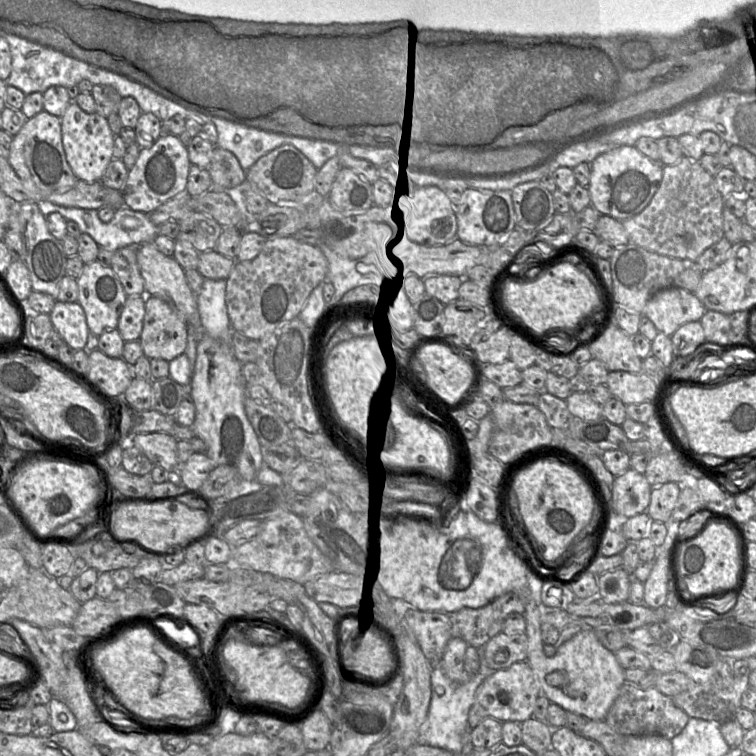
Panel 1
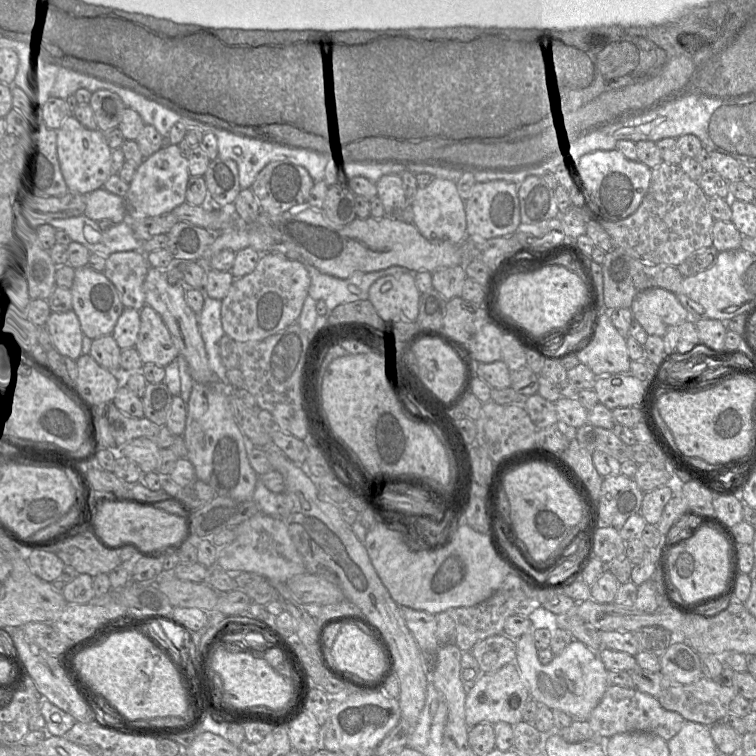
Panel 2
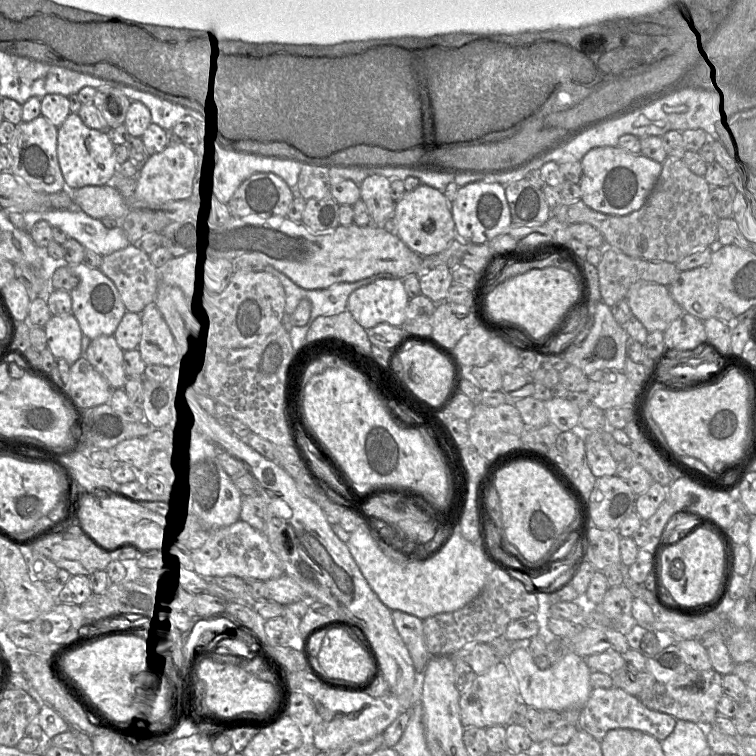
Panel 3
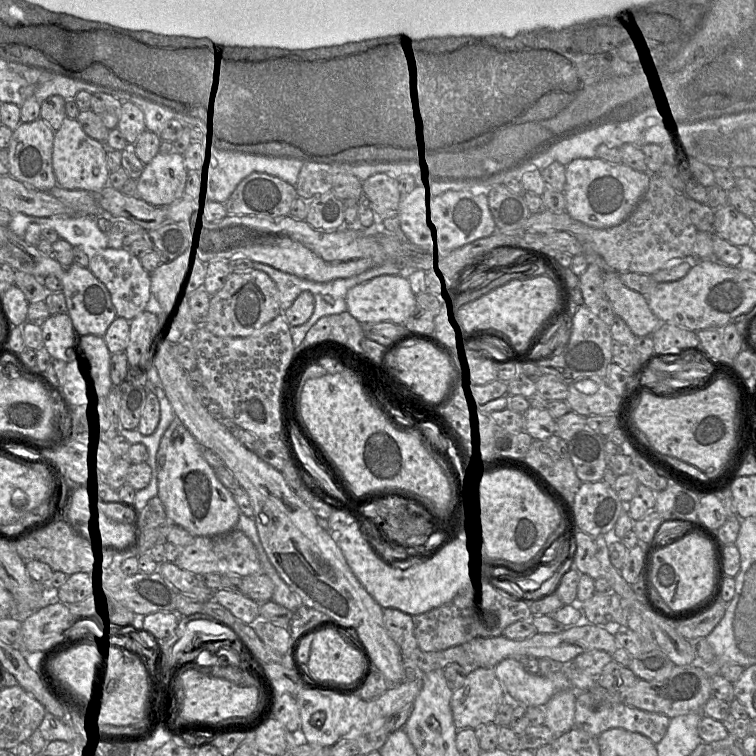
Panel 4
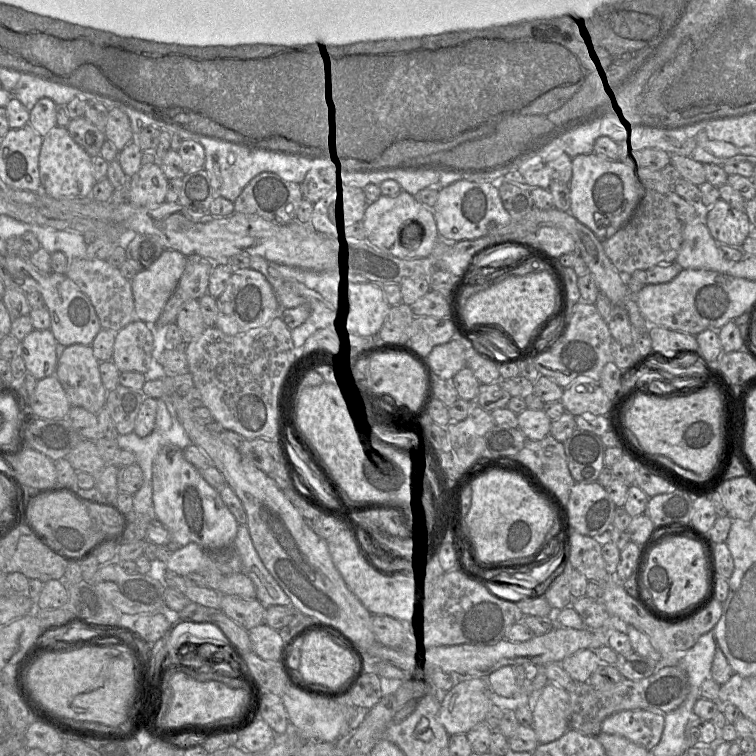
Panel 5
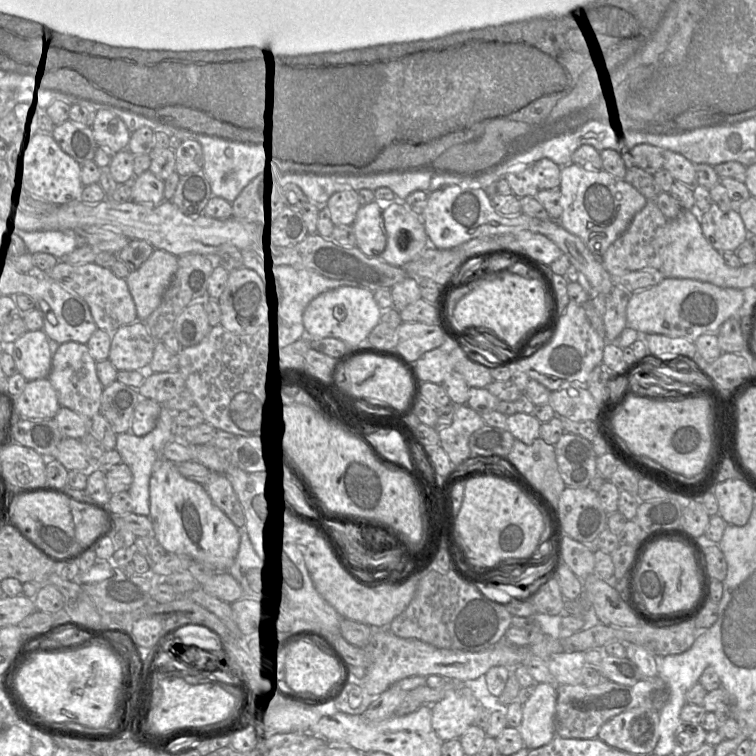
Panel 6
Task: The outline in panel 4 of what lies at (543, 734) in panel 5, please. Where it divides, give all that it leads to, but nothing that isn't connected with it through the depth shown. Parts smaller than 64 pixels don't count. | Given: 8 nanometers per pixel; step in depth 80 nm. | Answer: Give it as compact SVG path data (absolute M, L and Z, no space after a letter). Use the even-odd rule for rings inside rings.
M566 689L556 693L543 706L544 725L557 735L562 735L574 728L576 711L576 691Z

